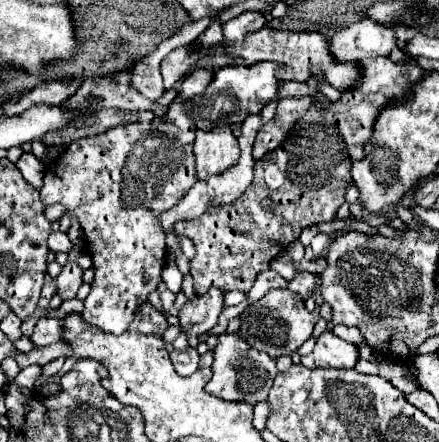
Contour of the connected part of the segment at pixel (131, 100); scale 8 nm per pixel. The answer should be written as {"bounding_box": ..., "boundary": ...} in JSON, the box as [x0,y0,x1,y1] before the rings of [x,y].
{"bounding_box":[65,70,167,118],"boundary":[[[131,70],[129,72],[117,72],[117,76],[83,80],[77,94],[73,98],[69,98],[65,104],[83,106],[89,96],[101,96],[103,108],[119,108],[119,110],[133,110],[133,112],[151,110],[159,118],[167,112],[167,106],[161,106],[157,102],[147,100],[145,96],[141,96],[131,86]]]}

